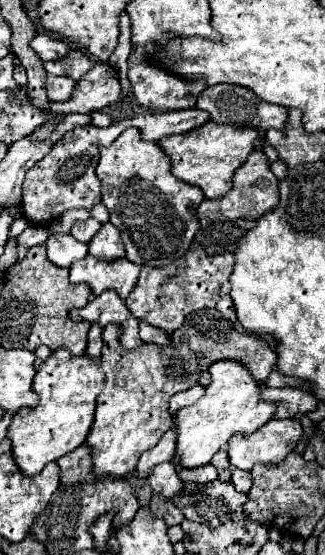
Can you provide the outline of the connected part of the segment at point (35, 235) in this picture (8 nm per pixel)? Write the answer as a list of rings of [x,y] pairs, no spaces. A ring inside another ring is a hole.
[[[29,226],[18,237],[18,262],[22,261],[31,245],[45,243],[48,229],[44,226]]]

